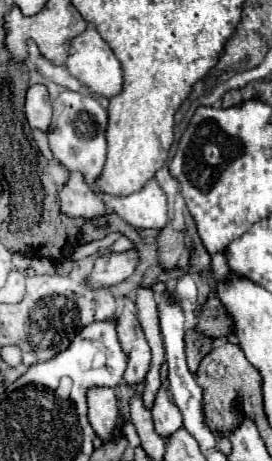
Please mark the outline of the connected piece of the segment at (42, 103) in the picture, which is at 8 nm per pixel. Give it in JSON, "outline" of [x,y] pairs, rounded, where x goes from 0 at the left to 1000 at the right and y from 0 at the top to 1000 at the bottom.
{"outline":[[[114,182],[92,213],[92,252],[114,278],[173,286],[188,278],[188,217],[158,182]]]}

